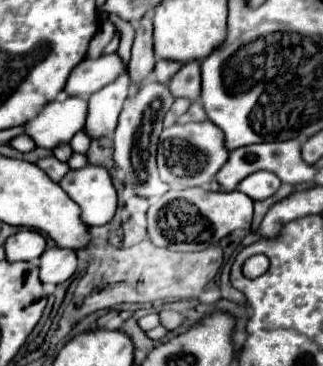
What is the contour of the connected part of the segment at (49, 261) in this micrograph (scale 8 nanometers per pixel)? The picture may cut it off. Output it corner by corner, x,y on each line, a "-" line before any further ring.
47,248
39,258
39,280
43,284
61,284
77,270
77,254
73,250

